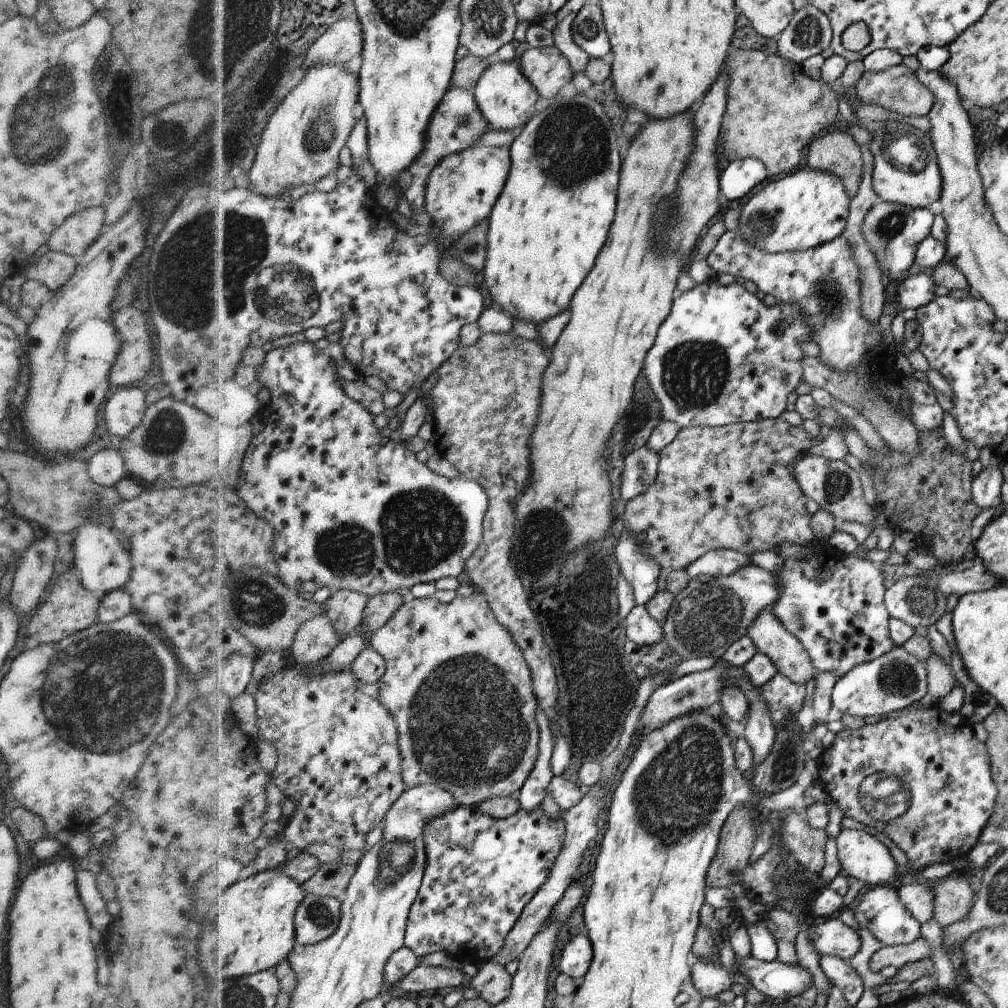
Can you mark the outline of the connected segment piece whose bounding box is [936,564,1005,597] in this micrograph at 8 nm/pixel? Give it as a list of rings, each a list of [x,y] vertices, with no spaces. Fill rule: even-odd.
[[[979,564],[960,573],[953,571],[951,568],[937,568],[936,572],[939,572],[942,577],[938,588],[947,596],[954,593],[961,597],[966,593],[994,589],[999,584],[1005,583],[981,568]]]

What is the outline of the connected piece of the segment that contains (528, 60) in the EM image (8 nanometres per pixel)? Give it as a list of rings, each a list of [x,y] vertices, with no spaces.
[[[555,46],[531,47],[519,56],[522,72],[537,90],[540,98],[552,101],[573,79],[569,59]]]

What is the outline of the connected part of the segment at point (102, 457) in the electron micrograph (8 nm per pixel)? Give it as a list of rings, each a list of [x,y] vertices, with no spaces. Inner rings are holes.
[[[99,450],[87,463],[89,477],[103,487],[115,486],[125,476],[123,454],[120,450]]]

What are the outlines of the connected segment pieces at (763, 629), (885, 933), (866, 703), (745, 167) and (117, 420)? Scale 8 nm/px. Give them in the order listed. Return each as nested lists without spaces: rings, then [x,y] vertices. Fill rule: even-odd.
[[[766,608],[758,615],[756,622],[749,628],[747,635],[754,641],[757,652],[766,654],[777,666],[777,672],[787,676],[798,684],[806,684],[810,678],[815,678],[816,668],[811,656],[804,645],[795,637],[773,614],[773,610]]]
[[[887,885],[875,887],[874,890],[864,894],[862,901],[858,906],[856,905],[853,912],[855,920],[868,928],[885,947],[913,943],[914,940],[919,939],[921,922],[918,922],[909,909],[902,904],[898,892],[894,888],[887,887]]]
[[[896,646],[885,655],[868,663],[859,664],[848,674],[841,676],[834,685],[831,704],[842,713],[863,719],[866,716],[884,717],[920,702],[926,693],[928,687],[925,662],[907,653],[904,647]]]
[[[756,158],[736,159],[722,172],[722,194],[727,201],[738,201],[744,198],[754,186],[762,184],[766,177],[768,171],[762,161]]]
[[[126,388],[117,391],[106,402],[102,422],[106,422],[112,436],[124,438],[142,422],[147,404],[146,390],[142,388]]]

